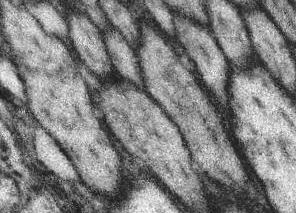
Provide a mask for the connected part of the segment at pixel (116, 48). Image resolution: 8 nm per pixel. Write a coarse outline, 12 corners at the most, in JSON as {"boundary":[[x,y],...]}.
{"boundary":[[117,28],[103,41],[116,77],[145,90],[135,50]]}

